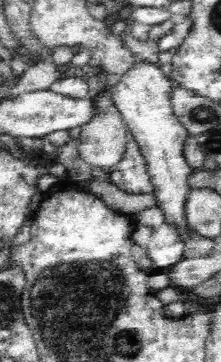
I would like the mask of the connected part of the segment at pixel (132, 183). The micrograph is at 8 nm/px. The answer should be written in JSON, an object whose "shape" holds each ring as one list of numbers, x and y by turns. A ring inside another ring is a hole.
{"shape":[[128,140,122,161,107,175,109,181,127,193,153,193,154,185,150,181,149,166,138,142]]}

